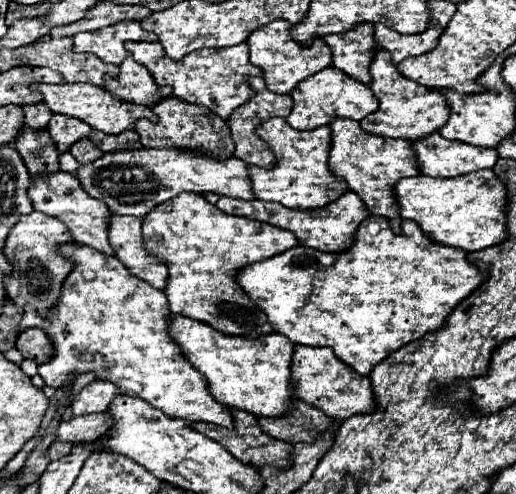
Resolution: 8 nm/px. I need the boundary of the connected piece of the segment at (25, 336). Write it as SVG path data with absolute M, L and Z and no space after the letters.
M30 328L30 330L22 332L16 340L16 348L22 352L24 358L34 360L36 364L48 362L54 354L54 348L52 348L48 334L40 328Z

